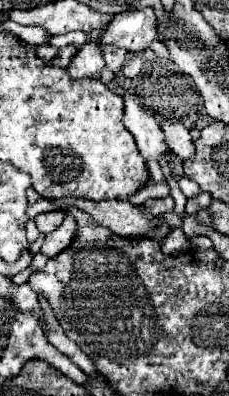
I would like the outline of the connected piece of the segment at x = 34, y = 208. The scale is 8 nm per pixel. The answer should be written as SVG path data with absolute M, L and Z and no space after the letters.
M29 188L29 192L27 192L27 200L29 200L29 206L27 206L27 216L29 216L29 218L35 218L37 214L55 208L47 198L39 196L33 188Z

